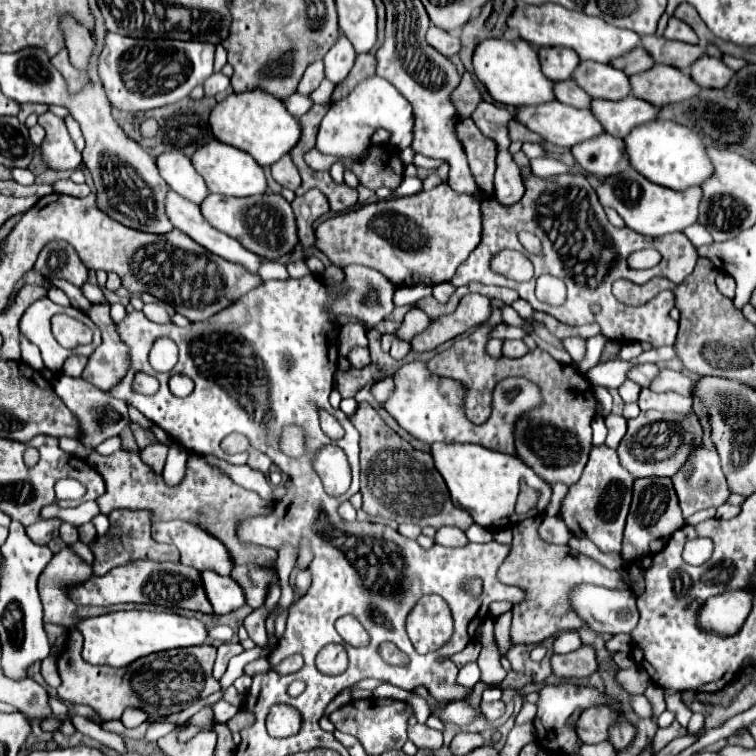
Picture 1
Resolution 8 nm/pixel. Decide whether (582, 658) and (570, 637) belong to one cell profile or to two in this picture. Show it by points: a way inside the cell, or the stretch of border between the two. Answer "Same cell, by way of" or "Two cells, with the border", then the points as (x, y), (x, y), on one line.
Two cells, with the border (554, 654), (572, 653), (573, 651), (580, 649), (584, 645)

